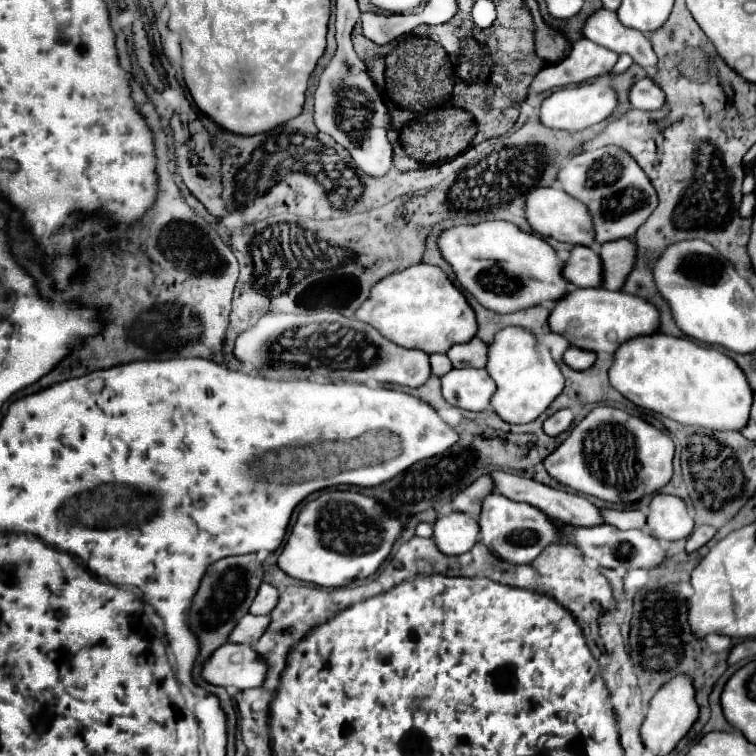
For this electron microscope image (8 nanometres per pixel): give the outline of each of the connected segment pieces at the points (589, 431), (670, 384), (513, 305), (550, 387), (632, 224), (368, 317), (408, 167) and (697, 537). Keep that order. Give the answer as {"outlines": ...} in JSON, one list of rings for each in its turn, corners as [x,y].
{"outlines":[[[[600,405],[594,407],[568,435],[568,439],[556,447],[542,465],[562,485],[568,485],[576,491],[582,491],[586,495],[598,497],[602,501],[614,503],[614,505],[628,505],[634,501],[640,501],[644,495],[652,495],[658,489],[662,489],[672,479],[672,457],[674,457],[674,443],[672,439],[656,429],[654,425],[646,423],[640,417],[628,415],[622,409]]],[[[666,333],[634,337],[618,347],[608,375],[612,387],[626,399],[650,411],[662,413],[664,417],[670,417],[682,425],[698,425],[718,431],[742,431],[742,425],[746,425],[746,419],[750,417],[750,401],[754,399],[754,391],[744,371],[728,355],[714,347],[702,347],[688,337],[672,337]]],[[[486,221],[448,229],[440,235],[438,247],[462,287],[468,289],[480,305],[496,313],[516,313],[518,309],[552,303],[574,289],[570,281],[562,277],[564,261],[556,251],[542,237],[526,233],[508,221]]],[[[506,327],[496,333],[494,343],[488,347],[486,371],[498,385],[498,391],[492,397],[492,409],[506,423],[534,421],[564,389],[564,377],[558,363],[552,359],[550,349],[540,345],[536,335],[524,327]]],[[[606,145],[570,157],[560,169],[558,181],[566,193],[570,193],[574,199],[580,199],[588,207],[594,219],[598,245],[620,237],[632,237],[658,205],[656,189],[650,185],[646,173],[642,173],[642,167],[630,157],[630,153],[618,149],[616,145]]],[[[426,263],[408,267],[404,271],[398,271],[398,273],[392,273],[388,277],[380,279],[372,287],[370,299],[362,305],[362,321],[376,327],[382,335],[390,337],[390,341],[394,341],[402,347],[424,349],[426,353],[446,353],[450,349],[450,345],[466,343],[478,331],[474,311],[470,309],[470,303],[466,301],[464,293],[450,281],[450,277],[440,267],[426,265]]],[[[396,149],[396,153],[394,153],[394,165],[396,165],[396,169],[400,169],[400,171],[414,171],[414,169],[420,169],[420,167],[422,167],[422,163],[410,159],[408,155],[404,155],[404,153],[398,151],[398,149]]],[[[702,525],[698,529],[694,529],[686,541],[686,553],[694,553],[696,549],[700,549],[702,545],[706,545],[712,537],[714,537],[716,529],[714,527],[708,527],[708,525]]]]}

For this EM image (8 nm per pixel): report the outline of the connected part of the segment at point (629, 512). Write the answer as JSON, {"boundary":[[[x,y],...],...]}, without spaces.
{"boundary":[[[600,509],[602,517],[606,523],[628,531],[628,529],[644,529],[646,525],[646,515],[640,509]]]}

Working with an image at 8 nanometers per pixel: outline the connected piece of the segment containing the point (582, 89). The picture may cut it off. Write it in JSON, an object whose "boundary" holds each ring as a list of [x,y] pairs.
{"boundary":[[[592,79],[592,81],[578,83],[574,87],[564,87],[564,89],[550,93],[542,103],[540,119],[546,127],[552,127],[552,129],[582,131],[610,117],[616,107],[618,107],[618,93],[612,89],[612,85],[604,79]]]}

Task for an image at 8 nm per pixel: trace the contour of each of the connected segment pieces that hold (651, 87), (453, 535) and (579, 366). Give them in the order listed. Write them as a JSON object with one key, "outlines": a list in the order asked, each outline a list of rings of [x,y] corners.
{"outlines":[[[[646,79],[646,81],[638,81],[630,89],[630,103],[642,111],[658,111],[662,109],[662,105],[666,105],[666,95],[658,91],[652,79]]],[[[452,511],[434,523],[434,541],[444,555],[462,555],[478,541],[478,521],[466,513]]],[[[570,347],[566,353],[564,353],[564,363],[576,371],[584,371],[584,369],[590,369],[590,365],[594,365],[596,361],[596,355],[592,351],[586,351],[586,349],[578,349],[578,347]]]]}

